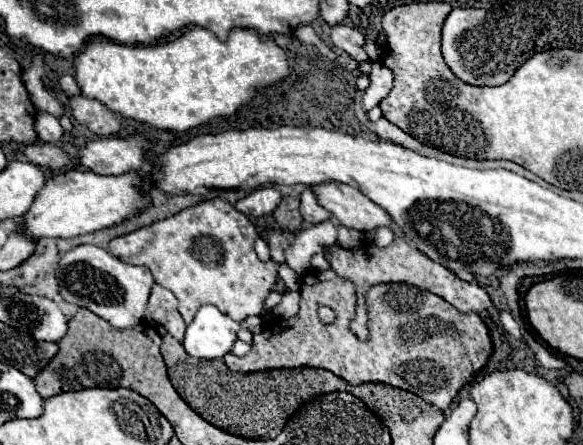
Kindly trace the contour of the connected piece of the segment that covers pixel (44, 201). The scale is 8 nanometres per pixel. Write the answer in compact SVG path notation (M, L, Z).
M81 169L59 173L43 185L43 191L37 193L31 209L25 215L25 233L31 239L77 237L99 231L103 227L117 225L125 221L131 213L137 213L143 207L151 205L151 195L141 195L137 189L143 178L153 183L151 177L143 177L138 171L125 173L119 177L95 175L91 171Z

